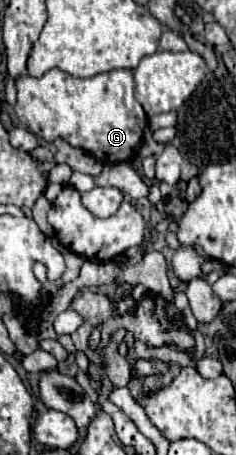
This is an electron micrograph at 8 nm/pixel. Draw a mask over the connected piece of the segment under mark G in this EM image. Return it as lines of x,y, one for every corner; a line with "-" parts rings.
52,68
40,80
20,76
16,88
16,116
20,124
46,142
60,136
74,148
90,152
102,164
128,162
142,142
146,114
134,96
132,70
110,70
82,80

